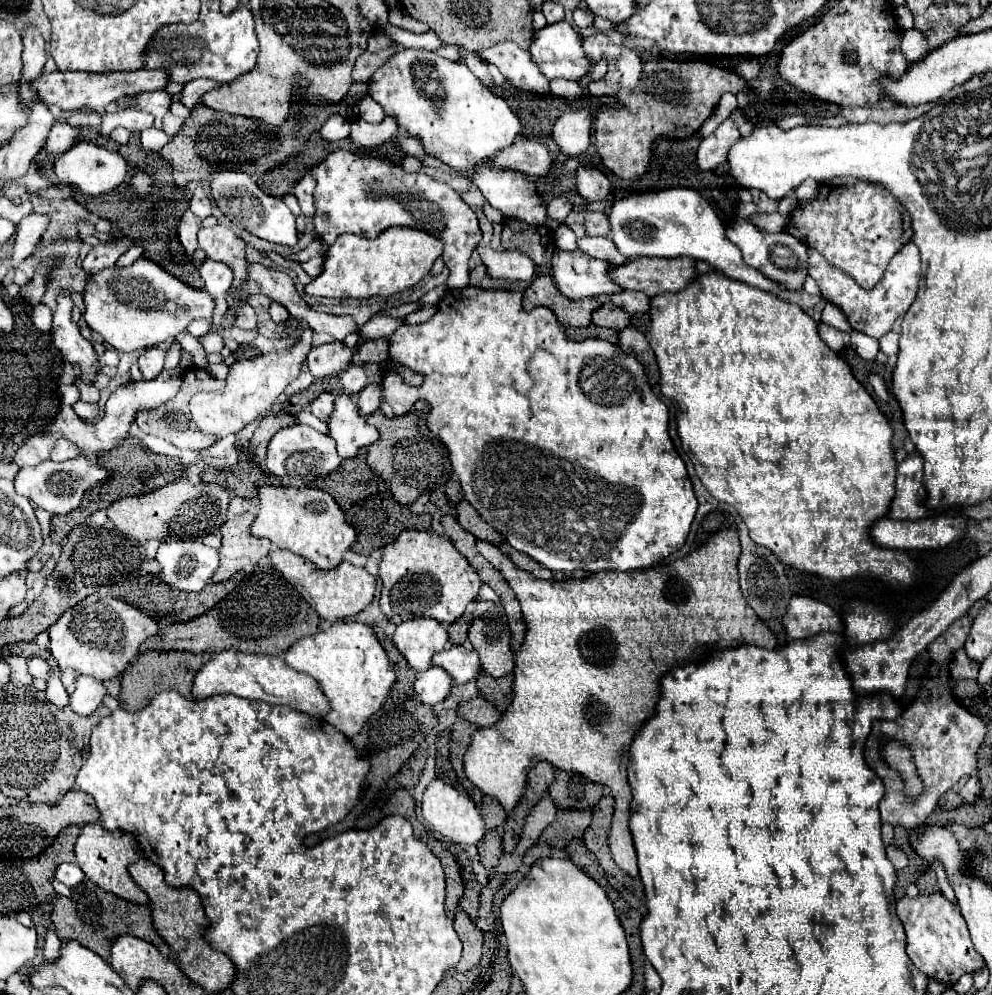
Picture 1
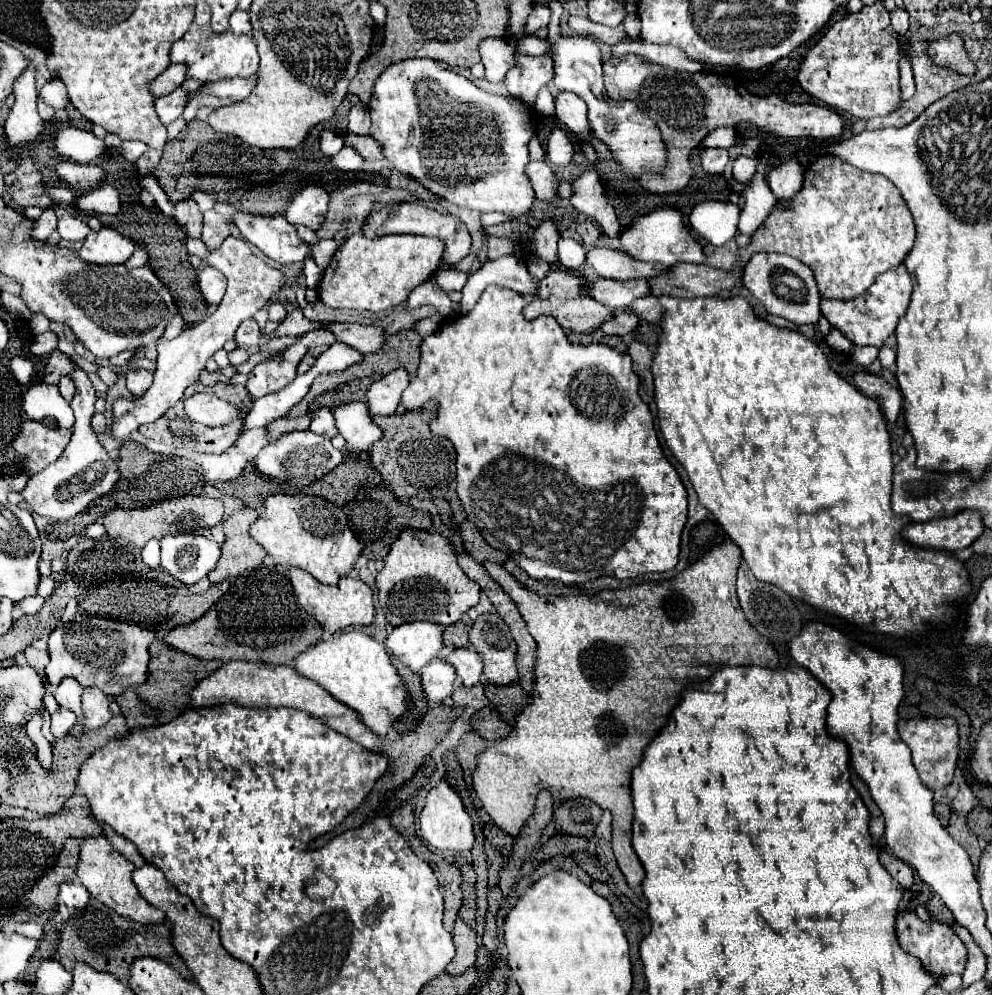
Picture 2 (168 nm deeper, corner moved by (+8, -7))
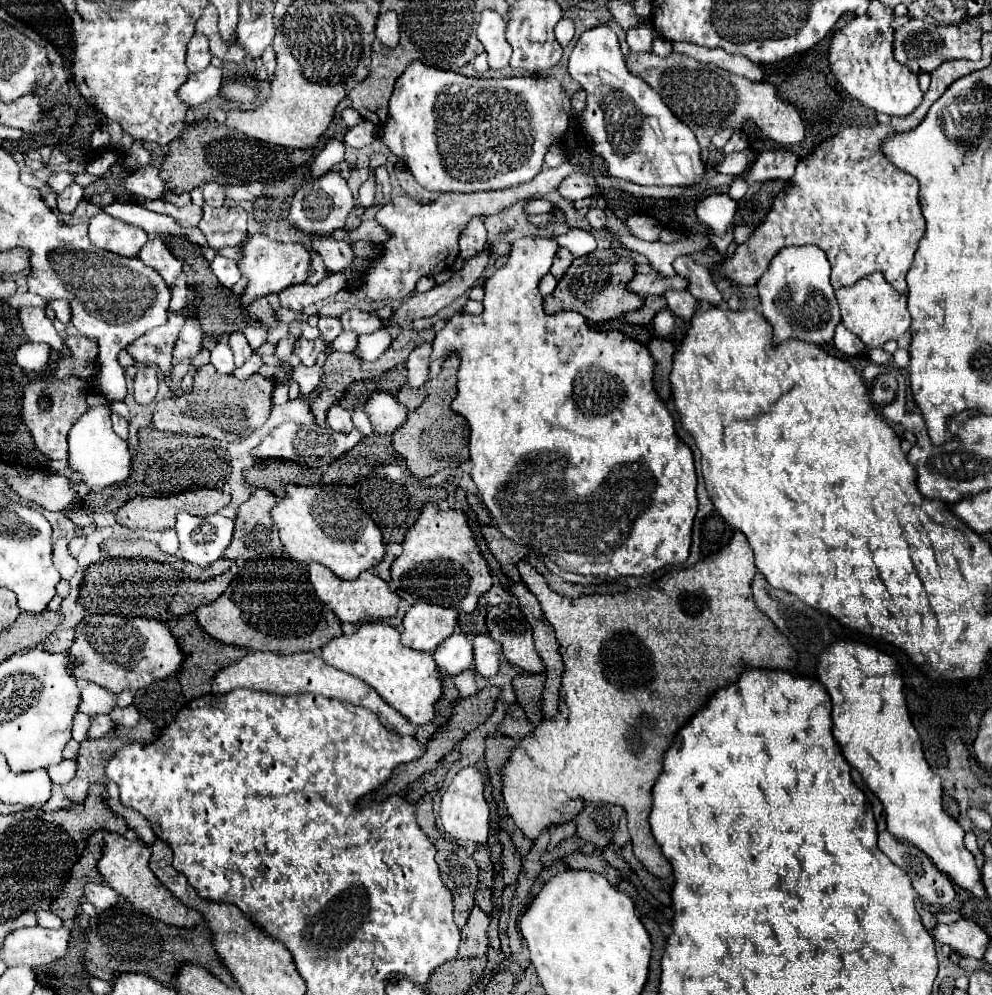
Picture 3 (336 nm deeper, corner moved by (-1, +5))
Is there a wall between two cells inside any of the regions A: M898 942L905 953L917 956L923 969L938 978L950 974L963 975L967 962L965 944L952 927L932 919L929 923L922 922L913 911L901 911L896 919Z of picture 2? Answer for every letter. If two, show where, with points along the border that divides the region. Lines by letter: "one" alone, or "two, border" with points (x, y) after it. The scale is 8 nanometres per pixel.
A: one

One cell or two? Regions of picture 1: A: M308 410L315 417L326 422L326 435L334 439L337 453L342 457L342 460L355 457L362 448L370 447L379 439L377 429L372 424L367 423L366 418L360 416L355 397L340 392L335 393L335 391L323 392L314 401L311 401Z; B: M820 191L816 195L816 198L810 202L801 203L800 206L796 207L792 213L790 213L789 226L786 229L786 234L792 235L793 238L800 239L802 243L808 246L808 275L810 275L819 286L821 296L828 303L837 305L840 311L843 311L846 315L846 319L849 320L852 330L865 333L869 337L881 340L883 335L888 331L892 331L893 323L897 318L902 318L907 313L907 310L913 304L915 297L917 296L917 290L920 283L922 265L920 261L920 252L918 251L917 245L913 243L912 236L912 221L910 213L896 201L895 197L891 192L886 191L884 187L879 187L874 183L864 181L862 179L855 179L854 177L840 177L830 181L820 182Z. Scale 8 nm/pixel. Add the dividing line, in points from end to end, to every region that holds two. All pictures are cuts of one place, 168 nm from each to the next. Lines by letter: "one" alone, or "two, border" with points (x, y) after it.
A: two, border (337, 393), (333, 399), (333, 408), (326, 421)
B: two, border (911, 240), (890, 259), (883, 274), (869, 289), (859, 285), (818, 251), (808, 247)

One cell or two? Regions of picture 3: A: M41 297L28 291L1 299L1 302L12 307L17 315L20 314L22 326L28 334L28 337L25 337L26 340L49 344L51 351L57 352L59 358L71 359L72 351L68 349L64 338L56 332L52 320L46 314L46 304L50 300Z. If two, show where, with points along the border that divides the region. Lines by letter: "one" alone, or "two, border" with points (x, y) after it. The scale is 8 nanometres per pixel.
A: two, border (45, 307), (43, 305), (22, 306), (16, 311)

